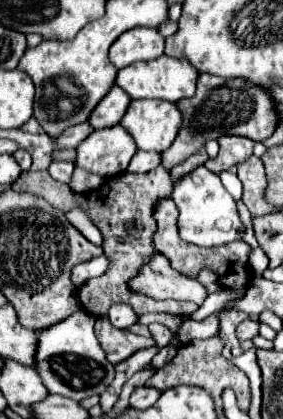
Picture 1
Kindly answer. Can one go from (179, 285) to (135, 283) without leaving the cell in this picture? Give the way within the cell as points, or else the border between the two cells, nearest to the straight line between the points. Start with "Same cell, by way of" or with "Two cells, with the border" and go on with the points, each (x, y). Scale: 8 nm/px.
Same cell, by way of (157, 283)

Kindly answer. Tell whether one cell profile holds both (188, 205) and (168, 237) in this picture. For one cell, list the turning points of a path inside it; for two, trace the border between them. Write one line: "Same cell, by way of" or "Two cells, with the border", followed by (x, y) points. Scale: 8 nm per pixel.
Two cells, with the border (170, 198), (170, 200), (176, 203), (179, 212), (177, 223), (180, 236), (186, 242), (194, 243), (202, 248), (209, 248)

